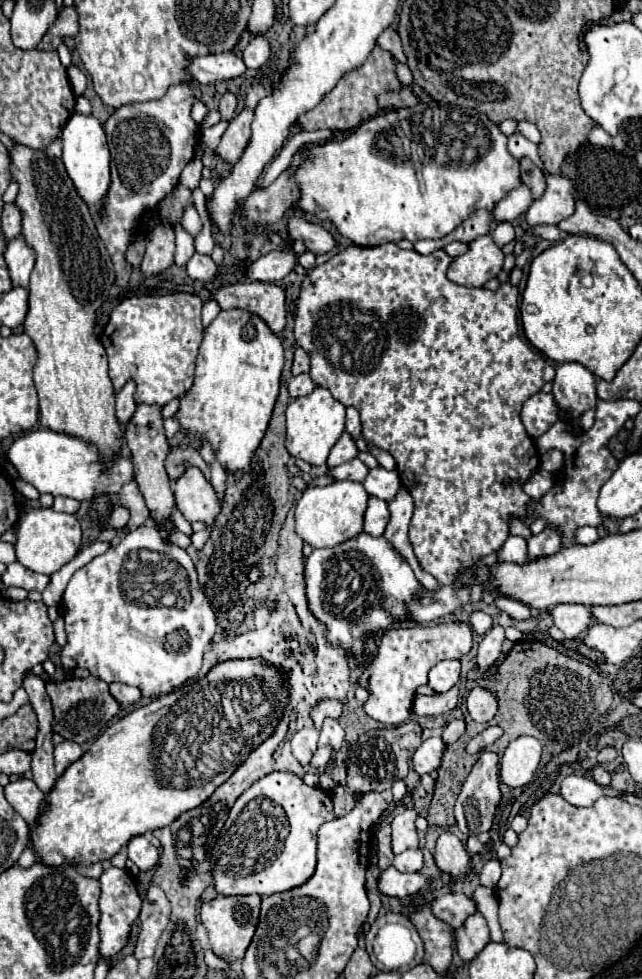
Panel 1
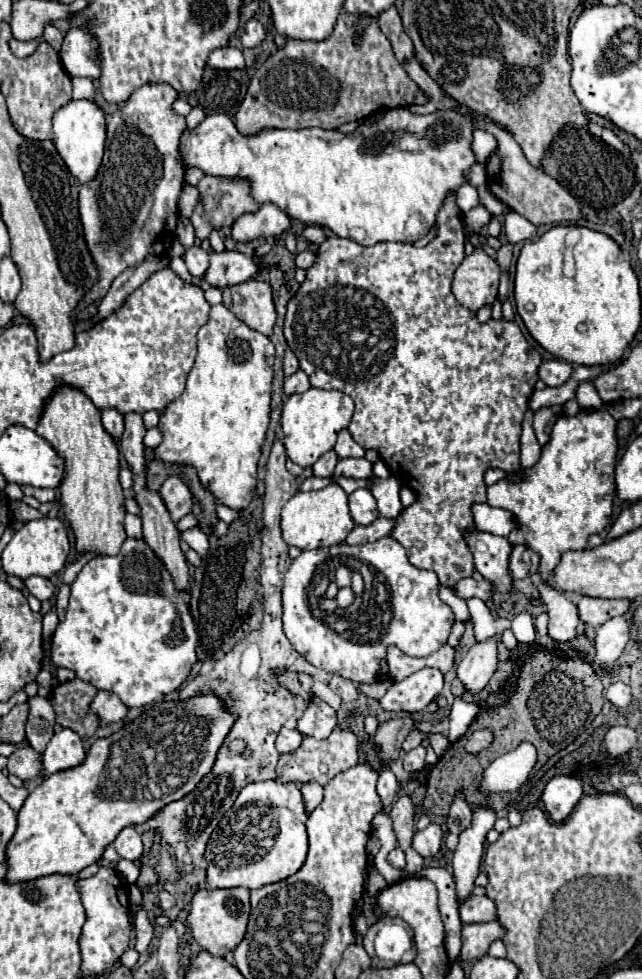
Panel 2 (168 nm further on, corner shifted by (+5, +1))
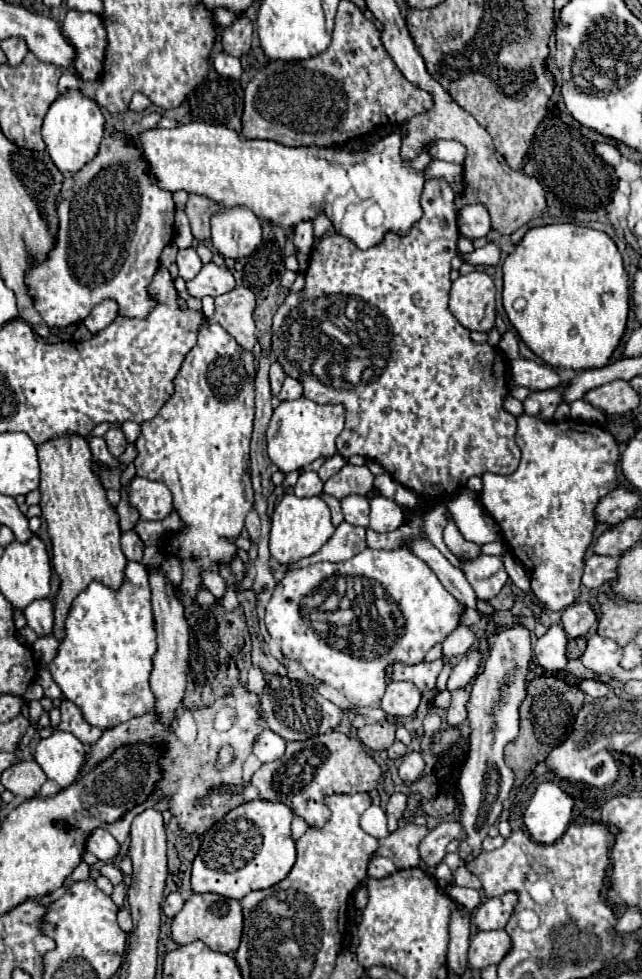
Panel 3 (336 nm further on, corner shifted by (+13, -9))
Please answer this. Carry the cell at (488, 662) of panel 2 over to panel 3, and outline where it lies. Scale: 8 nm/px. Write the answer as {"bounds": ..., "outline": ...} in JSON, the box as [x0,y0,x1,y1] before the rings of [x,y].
{"bounds":[446,689,468,727],"outline":[[[466,689],[452,691],[452,705],[446,709],[448,727],[458,727],[466,719],[466,699],[468,699]]]}

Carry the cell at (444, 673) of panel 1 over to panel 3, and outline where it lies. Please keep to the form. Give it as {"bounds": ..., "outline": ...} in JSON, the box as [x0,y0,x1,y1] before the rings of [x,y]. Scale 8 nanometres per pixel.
{"bounds":[382,681,422,717],"outline":[[[392,681],[382,697],[382,709],[392,717],[408,717],[414,715],[420,699],[422,693],[416,689],[416,685]]]}

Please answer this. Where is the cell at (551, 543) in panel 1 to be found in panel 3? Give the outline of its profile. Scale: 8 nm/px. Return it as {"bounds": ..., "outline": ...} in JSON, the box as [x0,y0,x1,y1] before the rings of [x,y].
{"bounds":[460,553,508,599],"outline":[[[480,553],[474,559],[460,559],[460,565],[466,581],[472,585],[478,599],[496,597],[508,581],[508,573],[504,571],[502,561],[494,555]]]}

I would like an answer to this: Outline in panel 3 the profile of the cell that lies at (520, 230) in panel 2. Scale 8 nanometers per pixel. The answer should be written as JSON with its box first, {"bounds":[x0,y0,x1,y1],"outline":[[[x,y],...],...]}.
{"bounds":[462,243,500,265],"outline":[[[486,243],[480,249],[474,249],[472,253],[462,253],[462,261],[470,265],[498,265],[500,261],[500,249],[494,243]]]}

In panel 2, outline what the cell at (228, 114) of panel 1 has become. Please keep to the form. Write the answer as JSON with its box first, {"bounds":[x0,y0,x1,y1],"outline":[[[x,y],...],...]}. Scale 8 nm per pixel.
{"bounds":[180,107,476,245],"outline":[[[394,107],[388,109],[384,113],[384,117],[380,121],[372,121],[372,123],[362,123],[358,125],[358,129],[350,135],[342,135],[338,131],[326,131],[326,129],[300,129],[300,131],[292,131],[292,129],[268,129],[258,133],[256,137],[244,137],[238,133],[238,129],[234,127],[234,121],[228,115],[208,115],[196,129],[186,131],[182,135],[180,141],[180,157],[184,159],[186,167],[198,167],[208,175],[220,175],[220,177],[244,177],[250,181],[252,185],[252,195],[258,203],[274,203],[278,205],[282,211],[288,213],[290,219],[300,219],[302,223],[308,225],[322,225],[332,229],[338,237],[344,239],[352,239],[360,245],[376,245],[382,241],[404,241],[404,243],[414,243],[420,237],[424,237],[430,227],[436,223],[436,217],[446,201],[448,195],[456,195],[456,191],[468,183],[468,173],[472,169],[472,165],[476,165],[476,155],[472,151],[472,133],[474,133],[474,123],[470,117],[460,115],[456,111],[434,111],[430,115],[418,115],[412,113],[408,107]]]}

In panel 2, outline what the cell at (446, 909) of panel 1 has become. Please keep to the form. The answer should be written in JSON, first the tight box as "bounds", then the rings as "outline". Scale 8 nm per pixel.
{"bounds":[458,895,494,923],"outline":[[[470,895],[458,903],[462,923],[486,923],[494,919],[494,903],[488,897]]]}

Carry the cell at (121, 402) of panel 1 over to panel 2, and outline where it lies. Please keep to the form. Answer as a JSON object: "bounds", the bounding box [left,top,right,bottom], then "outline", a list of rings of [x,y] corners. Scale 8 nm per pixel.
{"bounds":[102,407,124,441],"outline":[[[110,407],[110,409],[102,411],[102,421],[104,421],[106,431],[110,431],[114,435],[114,439],[118,441],[122,437],[122,433],[124,433],[124,415]]]}

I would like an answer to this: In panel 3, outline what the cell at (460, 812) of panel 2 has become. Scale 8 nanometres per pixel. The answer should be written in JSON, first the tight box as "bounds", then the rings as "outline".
{"bounds":[418,821,466,867],"outline":[[[446,821],[434,827],[418,845],[420,861],[428,867],[436,867],[438,863],[442,863],[446,855],[446,845],[452,839],[466,839],[466,831],[458,821]]]}

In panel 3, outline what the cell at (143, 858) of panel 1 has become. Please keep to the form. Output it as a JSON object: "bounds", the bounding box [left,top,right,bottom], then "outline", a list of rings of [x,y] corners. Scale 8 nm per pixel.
{"bounds":[84,827,120,861],"outline":[[[98,827],[90,833],[90,837],[86,839],[84,843],[86,851],[94,853],[98,859],[102,861],[108,861],[108,859],[114,859],[120,851],[120,845],[116,843],[116,839],[108,833],[106,827]]]}

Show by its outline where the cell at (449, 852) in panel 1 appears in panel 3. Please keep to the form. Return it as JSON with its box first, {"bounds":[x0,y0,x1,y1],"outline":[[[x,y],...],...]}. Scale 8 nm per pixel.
{"bounds":[376,821,428,869],"outline":[[[412,821],[404,823],[394,833],[380,839],[380,847],[376,853],[382,857],[388,857],[396,865],[396,869],[418,867],[420,855],[416,853],[416,849],[426,833],[428,833],[426,827],[420,827]]]}

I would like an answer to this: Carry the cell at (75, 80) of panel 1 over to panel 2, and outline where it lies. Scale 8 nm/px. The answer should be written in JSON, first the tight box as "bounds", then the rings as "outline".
{"bounds":[60,27,100,79],"outline":[[[82,27],[68,31],[60,49],[60,59],[70,77],[96,79],[100,75],[96,63],[96,41]]]}

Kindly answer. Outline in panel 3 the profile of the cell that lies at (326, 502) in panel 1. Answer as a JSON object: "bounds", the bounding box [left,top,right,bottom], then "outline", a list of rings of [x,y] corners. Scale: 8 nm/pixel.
{"bounds":[270,493,334,563],"outline":[[[288,493],[282,497],[282,501],[276,505],[272,515],[272,527],[270,527],[270,555],[278,563],[292,563],[302,557],[308,557],[316,553],[334,533],[334,525],[330,521],[330,509],[322,501],[322,497],[310,497],[310,499],[298,499],[296,495]]]}

